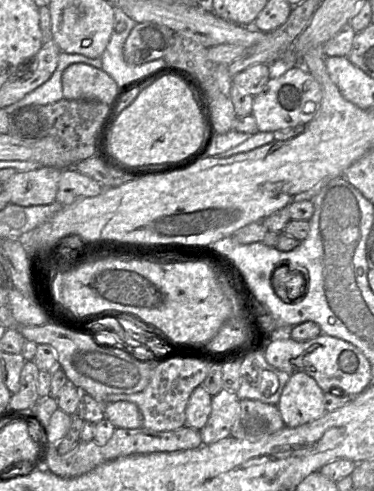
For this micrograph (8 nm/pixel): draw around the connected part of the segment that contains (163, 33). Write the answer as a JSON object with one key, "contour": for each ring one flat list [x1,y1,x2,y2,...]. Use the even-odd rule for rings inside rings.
{"contour":[[155,22,137,23,124,43,124,60,141,65,163,58,173,45,174,34,172,29]]}

